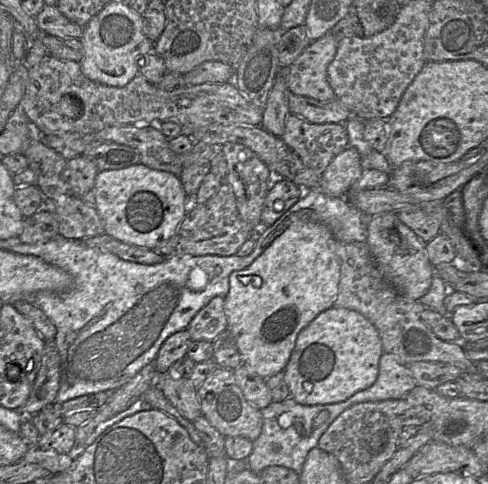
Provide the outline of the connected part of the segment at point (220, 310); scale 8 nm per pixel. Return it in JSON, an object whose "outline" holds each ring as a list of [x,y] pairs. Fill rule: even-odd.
{"outline":[[[215,296],[201,308],[187,327],[192,341],[209,341],[227,329],[227,318],[224,312],[224,298]]]}

